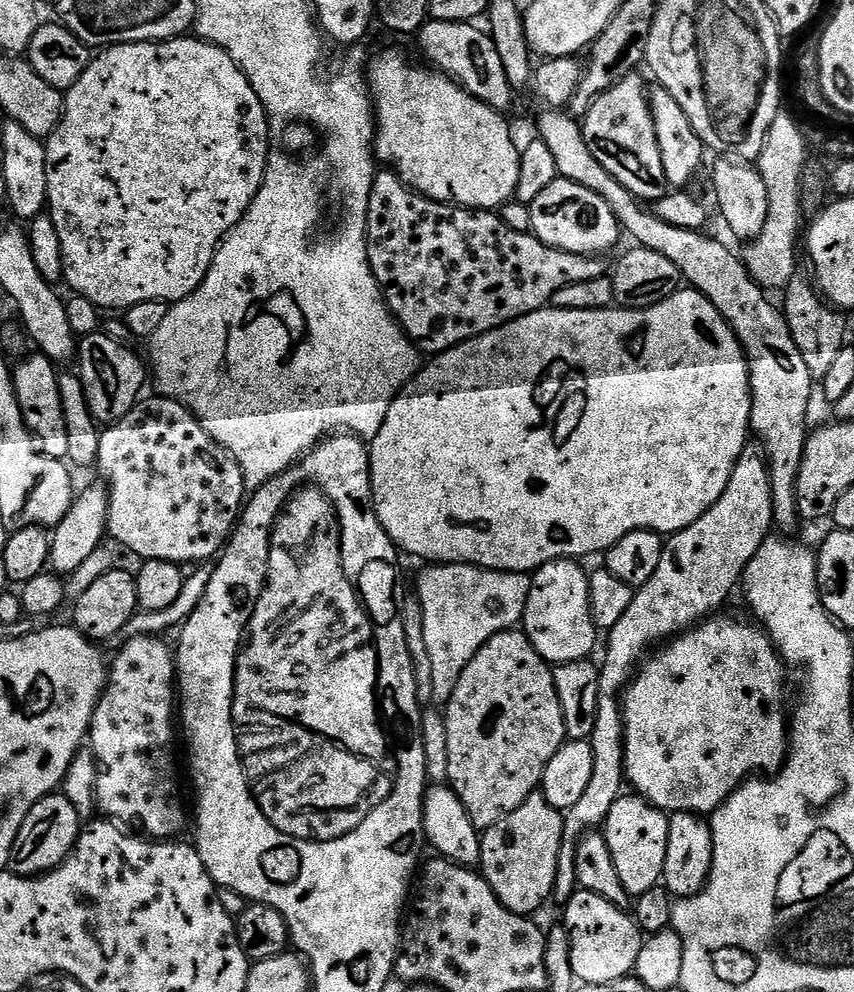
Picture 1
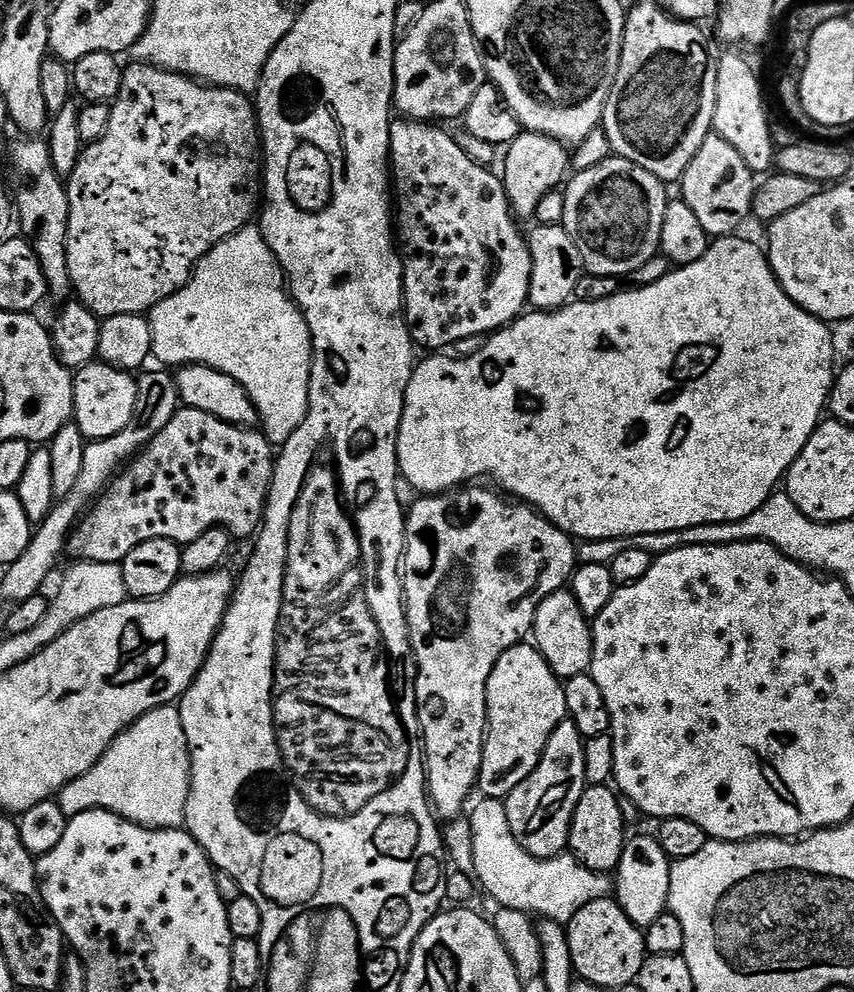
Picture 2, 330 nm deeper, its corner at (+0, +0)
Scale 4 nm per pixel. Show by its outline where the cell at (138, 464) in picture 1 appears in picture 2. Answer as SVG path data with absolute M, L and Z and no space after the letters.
M191 406L177 408L174 418L121 471L72 529L66 545L77 561L123 562L126 554L151 540L173 540L181 546L202 538L211 528L222 528L229 537L244 540L255 537L264 522L264 505L272 485L274 448L263 431L227 424L210 413Z

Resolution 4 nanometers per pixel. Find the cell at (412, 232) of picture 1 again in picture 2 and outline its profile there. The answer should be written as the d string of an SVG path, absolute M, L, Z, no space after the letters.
M396 118L392 121L390 130L390 180L394 185L394 228L398 233L398 248L402 253L404 265L404 319L408 322L408 333L413 341L428 350L444 350L447 344L460 344L463 340L472 340L475 336L487 337L489 334L500 331L525 315L529 307L528 291L530 290L530 274L532 273L532 259L528 249L525 233L515 224L513 213L506 210L508 195L504 192L504 182L483 164L474 163L458 146L455 135L450 131L443 132L443 127L433 126L428 122Z

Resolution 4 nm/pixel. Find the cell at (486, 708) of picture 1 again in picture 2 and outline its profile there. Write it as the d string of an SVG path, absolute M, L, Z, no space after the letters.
M521 642L514 645L510 650L506 650L506 654L502 654L502 658L498 658L498 662L490 674L490 682L486 686L486 706L488 707L488 730L484 738L484 757L482 758L482 766L480 767L478 788L479 791L484 791L481 793L485 797L493 800L504 800L515 788L522 786L522 782L526 782L526 778L530 778L530 774L534 774L534 770L546 750L546 742L550 742L550 734L554 734L554 730L561 722L569 719L564 684L560 677L554 674L554 670L546 662L546 658L540 653L539 648L533 646L531 643Z

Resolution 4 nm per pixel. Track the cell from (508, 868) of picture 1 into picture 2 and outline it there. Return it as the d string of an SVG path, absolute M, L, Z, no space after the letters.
M572 719L564 720L550 734L546 750L530 778L504 800L506 818L514 838L532 856L549 860L568 848L570 822L586 787L585 739L580 736Z

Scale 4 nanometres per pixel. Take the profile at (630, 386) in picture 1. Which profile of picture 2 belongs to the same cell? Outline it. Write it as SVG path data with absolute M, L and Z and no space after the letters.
M733 234L731 236L722 236L711 241L710 247L698 262L693 264L679 265L675 270L669 271L666 278L654 282L645 288L635 286L629 287L629 292L613 291L606 298L601 300L576 300L569 302L562 308L554 312L541 312L539 310L529 311L527 314L515 320L514 323L500 331L491 333L486 342L473 356L468 356L465 360L455 360L448 354L432 354L429 360L424 360L415 365L412 369L412 377L406 386L406 398L404 399L404 409L402 410L402 422L398 430L398 446L396 447L396 462L398 472L401 477L408 479L408 484L412 488L417 488L420 494L443 494L459 489L469 482L476 482L479 476L489 476L501 493L515 498L517 501L529 504L531 508L542 513L555 528L561 528L569 536L577 541L585 540L627 540L630 536L641 536L642 534L662 534L663 532L681 532L690 530L694 526L706 526L707 524L729 524L738 522L754 510L758 510L772 495L777 491L776 483L783 481L787 477L789 468L802 454L806 442L814 434L814 430L826 416L828 406L828 395L832 389L834 379L834 367L832 363L836 360L836 348L832 345L832 332L825 321L816 316L811 316L804 308L800 308L794 303L784 288L777 282L776 275L772 273L772 267L768 265L768 258L763 247L760 248L752 240L743 240L743 235Z

